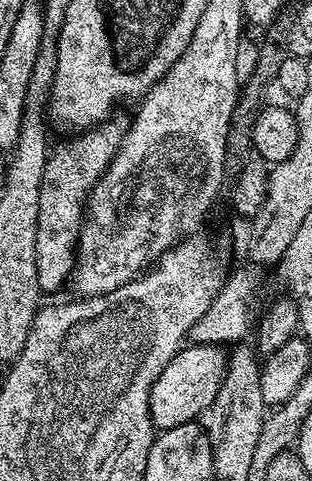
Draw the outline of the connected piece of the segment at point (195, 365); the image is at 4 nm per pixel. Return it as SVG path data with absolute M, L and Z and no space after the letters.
M208 343L185 345L170 361L170 365L166 365L166 369L162 369L162 373L158 373L158 381L154 381L154 385L150 389L150 417L153 428L157 432L170 431L178 425L186 425L203 416L205 409L214 401L220 388L220 382L224 379L226 355L221 351L223 350L219 346L212 347Z

